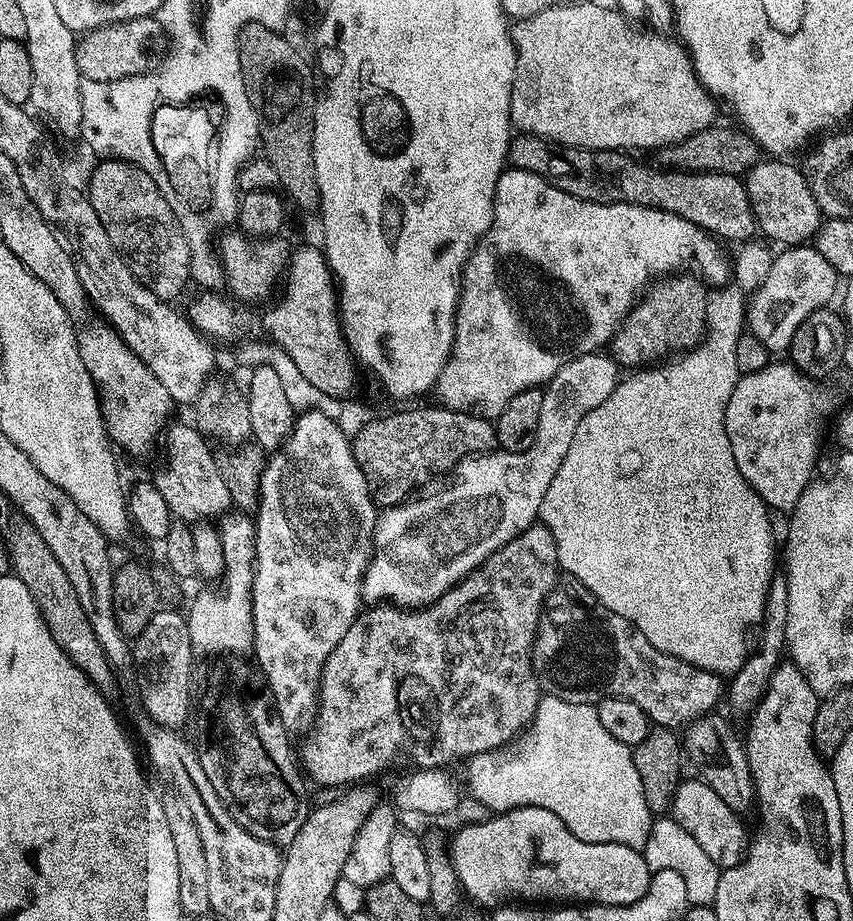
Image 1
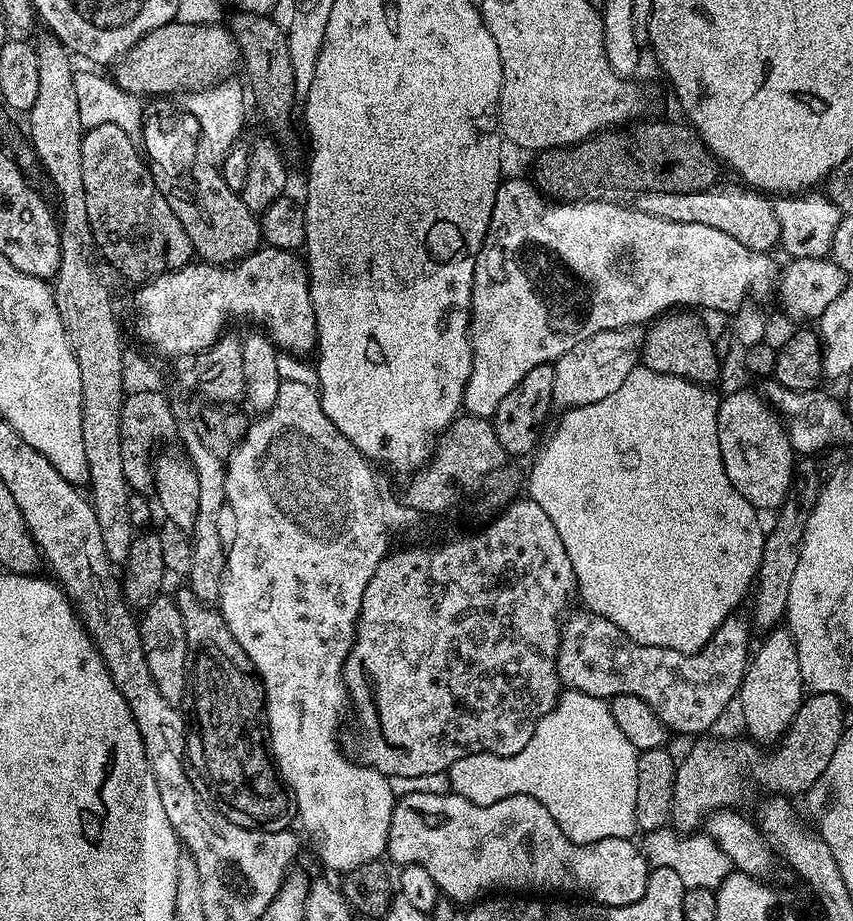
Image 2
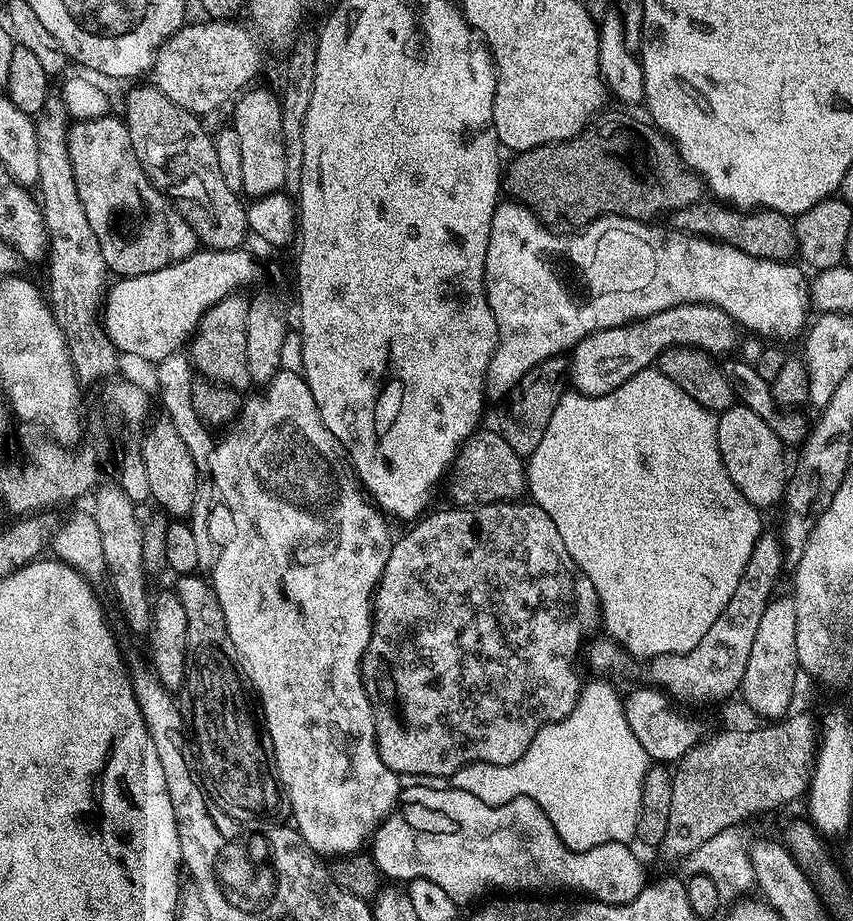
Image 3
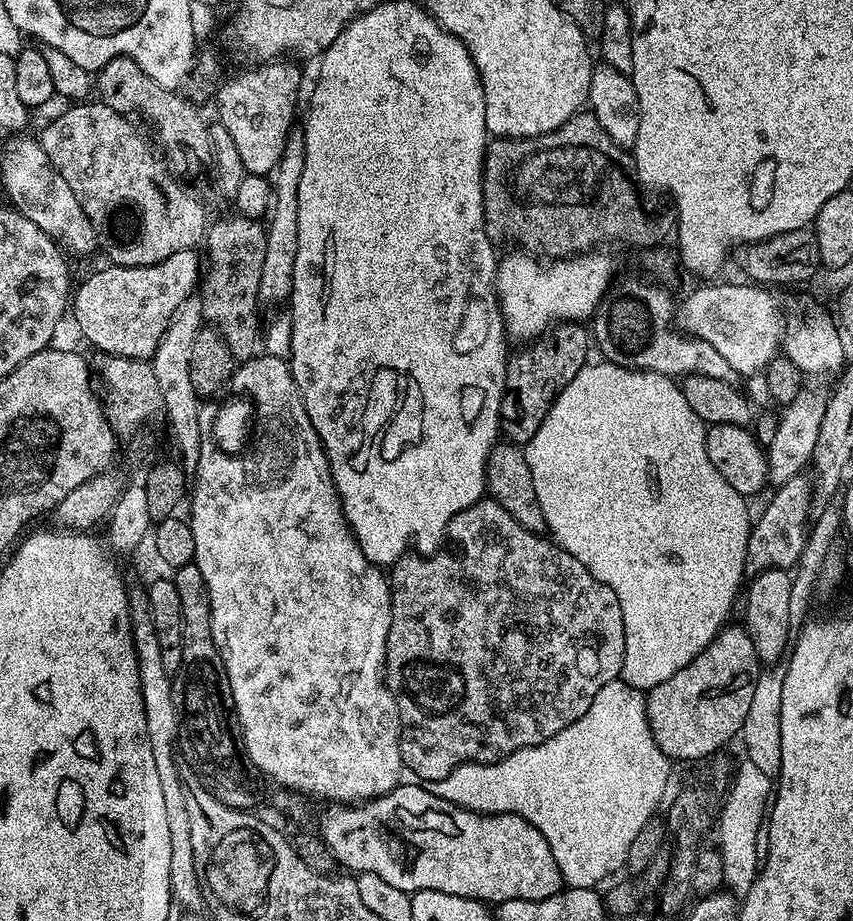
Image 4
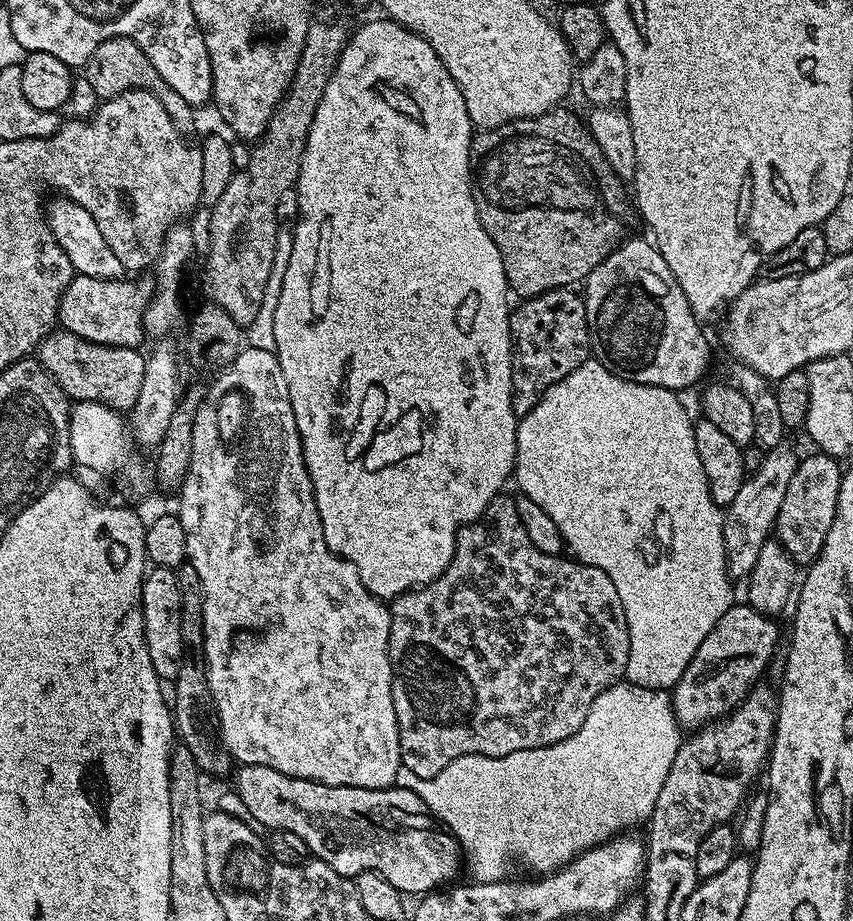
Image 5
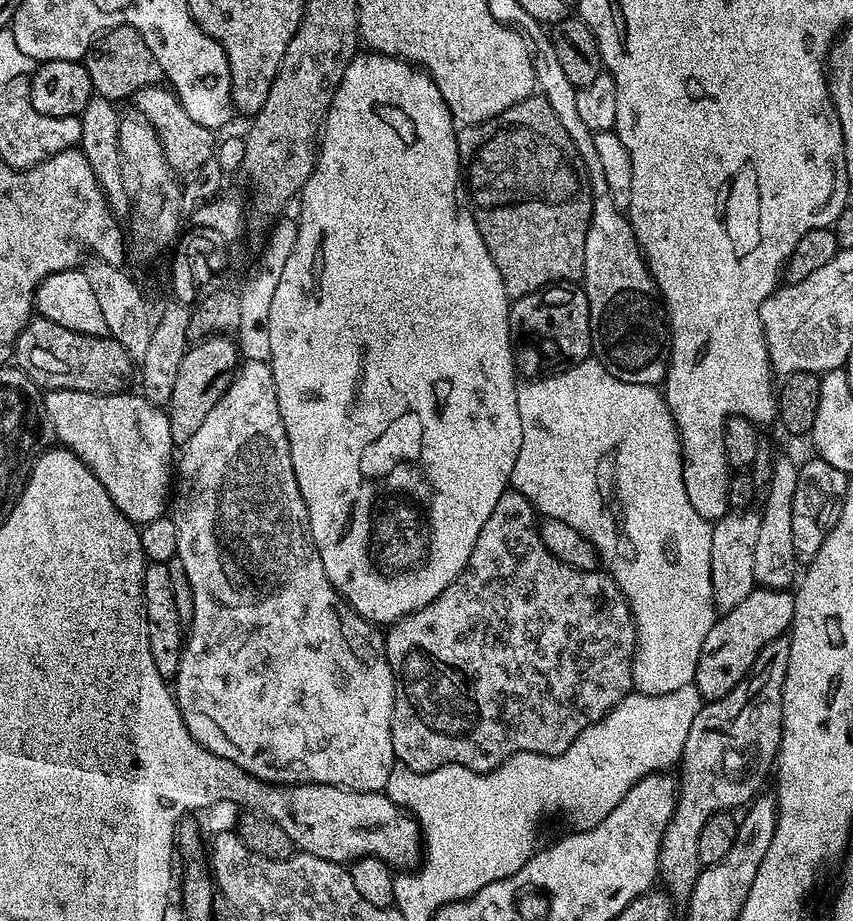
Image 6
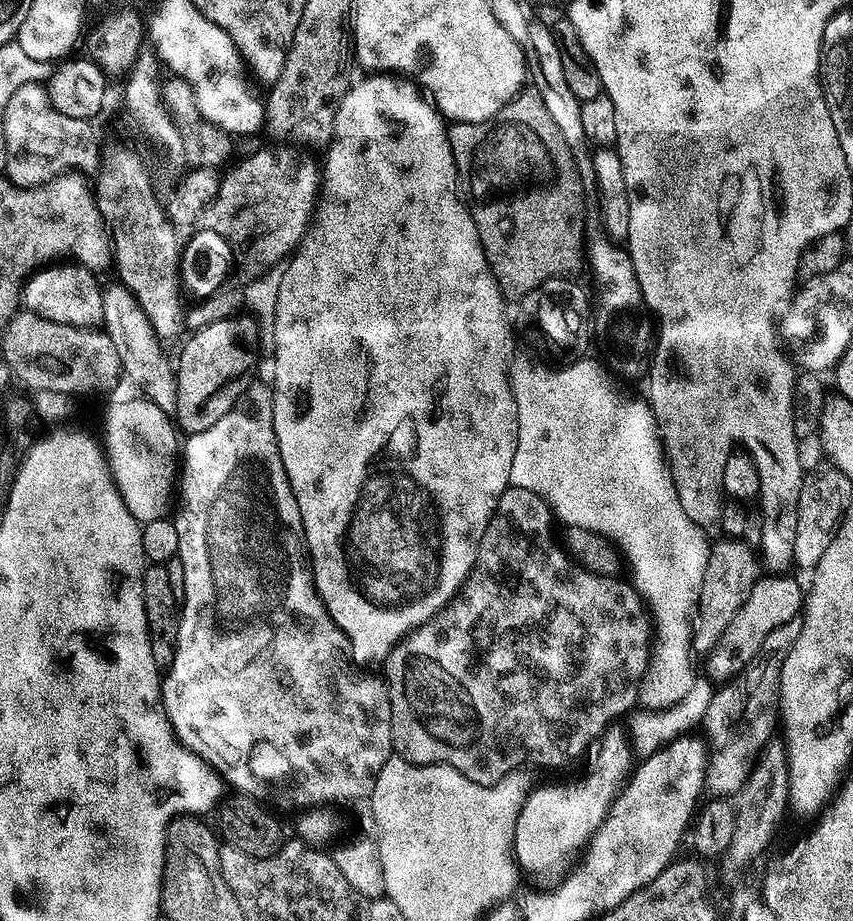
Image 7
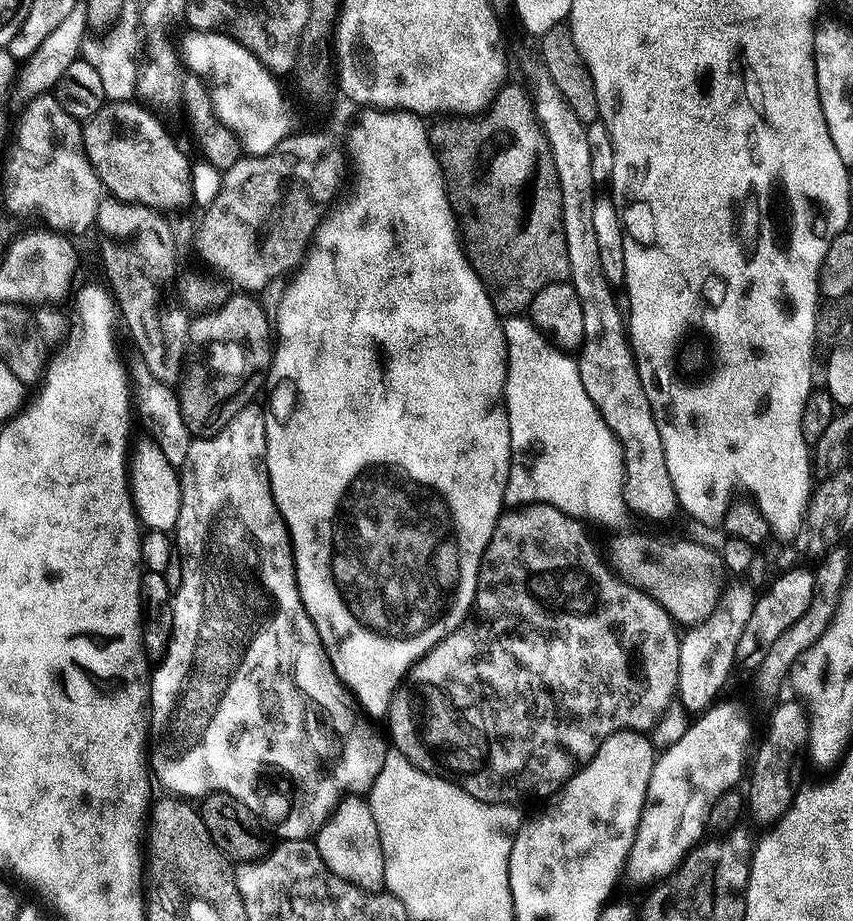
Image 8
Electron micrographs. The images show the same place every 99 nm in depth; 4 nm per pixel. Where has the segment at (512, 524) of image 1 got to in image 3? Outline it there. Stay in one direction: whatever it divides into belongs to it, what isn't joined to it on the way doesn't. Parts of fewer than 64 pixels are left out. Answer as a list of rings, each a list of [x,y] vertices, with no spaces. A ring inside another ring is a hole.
[[[679,304],[670,310],[645,316],[642,320],[633,320],[623,328],[607,328],[595,332],[580,341],[570,356],[570,380],[585,396],[604,396],[642,369],[653,367],[654,362],[659,361],[661,352],[668,348],[698,348],[709,354],[728,352],[736,344],[736,330],[738,331],[737,320],[715,304]]]

